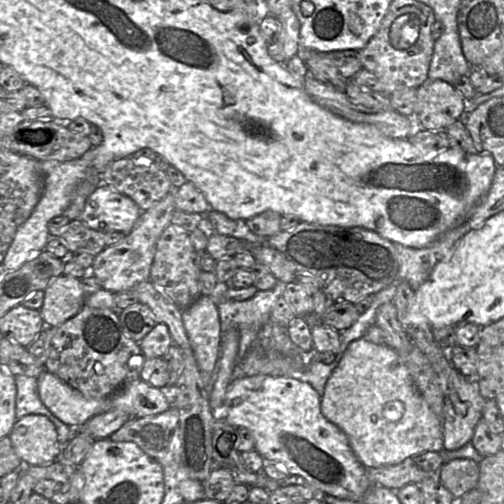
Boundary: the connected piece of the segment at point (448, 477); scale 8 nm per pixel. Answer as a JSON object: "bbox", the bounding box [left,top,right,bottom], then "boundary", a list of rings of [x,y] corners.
{"bbox":[439,459,480,499],"boundary":[[[471,459],[446,461],[439,470],[439,479],[455,499],[476,488],[480,463]]]}

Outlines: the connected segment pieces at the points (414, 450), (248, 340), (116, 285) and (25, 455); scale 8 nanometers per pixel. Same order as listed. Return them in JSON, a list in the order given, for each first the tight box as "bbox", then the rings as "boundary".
[{"bbox":[321,338,443,468],"boundary":[[[366,338],[348,345],[326,383],[321,412],[346,434],[365,468],[396,465],[408,457],[443,449],[441,420],[417,390],[399,354]]]},{"bbox":[213,281,286,363],"boundary":[[[278,281],[273,288],[258,290],[253,297],[244,301],[226,298],[226,284],[217,282],[213,301],[219,312],[222,335],[233,328],[239,333],[238,363],[255,342],[262,325],[271,319],[273,306],[282,296],[286,284]]]},{"bbox":[91,191,175,294],"boundary":[[[171,191],[148,210],[142,211],[132,230],[120,242],[106,246],[94,257],[91,274],[97,279],[101,288],[116,294],[131,290],[140,282],[150,279],[157,240],[171,223],[175,209],[174,191]]]},{"bbox":[9,414,62,465],"boundary":[[[29,414],[16,421],[9,437],[22,462],[45,465],[56,461],[62,451],[57,435],[48,417]]]}]

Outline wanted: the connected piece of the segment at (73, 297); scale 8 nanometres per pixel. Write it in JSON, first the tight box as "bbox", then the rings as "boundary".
{"bbox":[41,275,86,327],"boundary":[[[60,275],[44,290],[41,316],[47,327],[56,327],[76,315],[85,304],[86,294],[81,281]]]}

